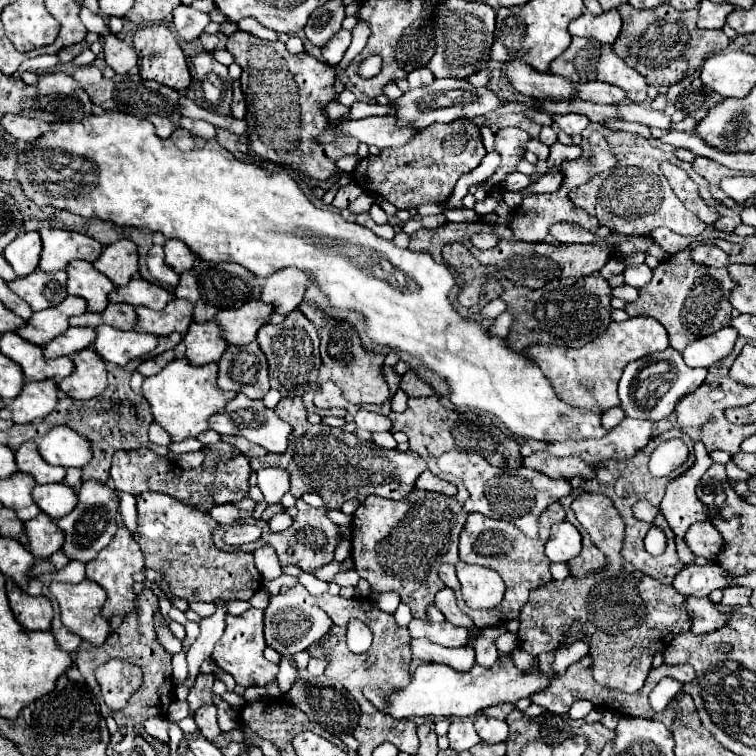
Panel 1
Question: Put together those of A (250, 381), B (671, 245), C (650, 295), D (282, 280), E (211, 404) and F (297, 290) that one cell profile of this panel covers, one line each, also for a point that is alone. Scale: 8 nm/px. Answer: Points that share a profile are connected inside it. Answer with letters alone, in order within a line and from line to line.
A
B
C
D F
E

